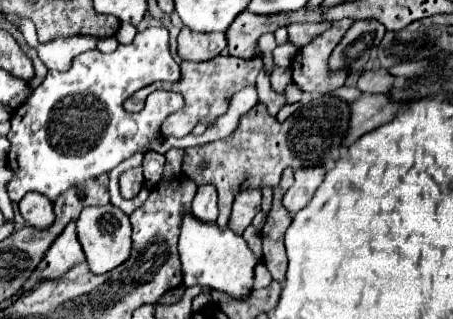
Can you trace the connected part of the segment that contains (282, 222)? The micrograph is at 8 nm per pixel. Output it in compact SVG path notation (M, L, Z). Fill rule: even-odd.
M283 170L279 186L273 188L273 206L271 206L271 212L267 214L265 226L261 230L263 264L267 266L273 280L277 280L277 282L283 282L285 272L287 272L287 254L285 254L283 236L291 224L291 214L289 214L289 210L285 210L281 200L291 184L293 184L293 170Z

